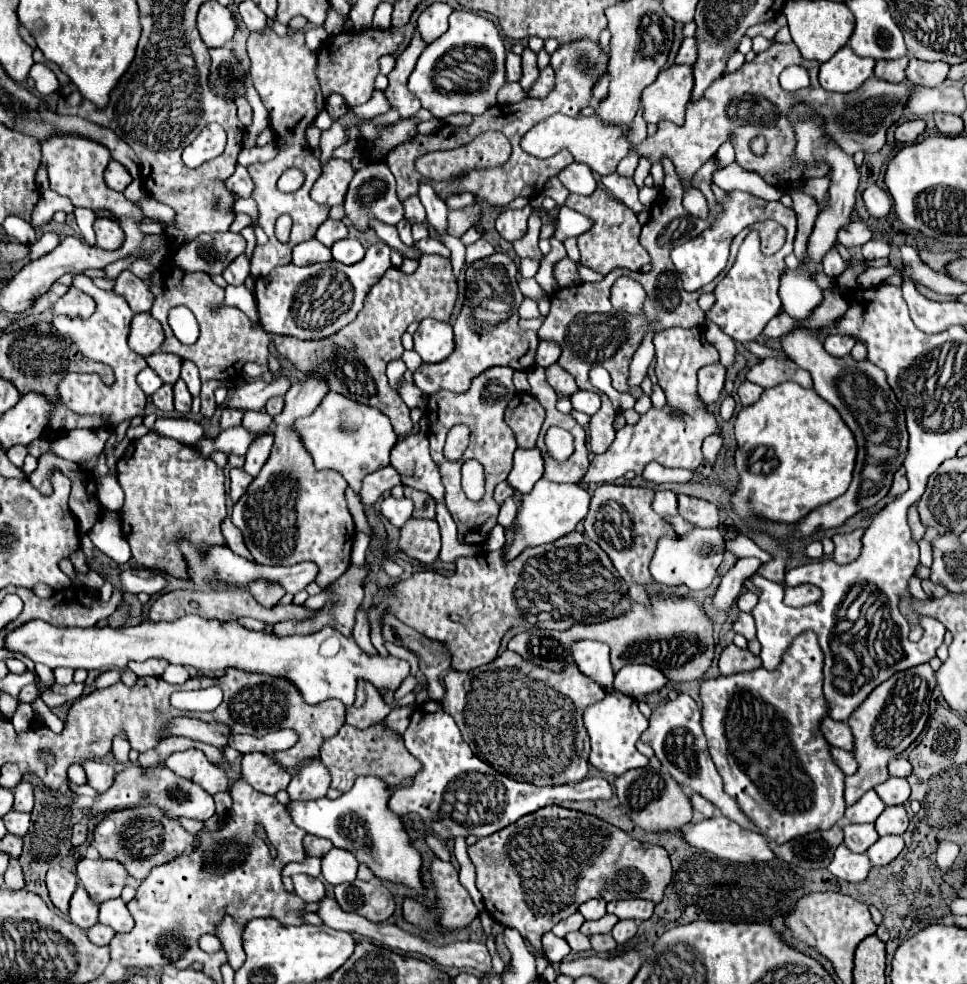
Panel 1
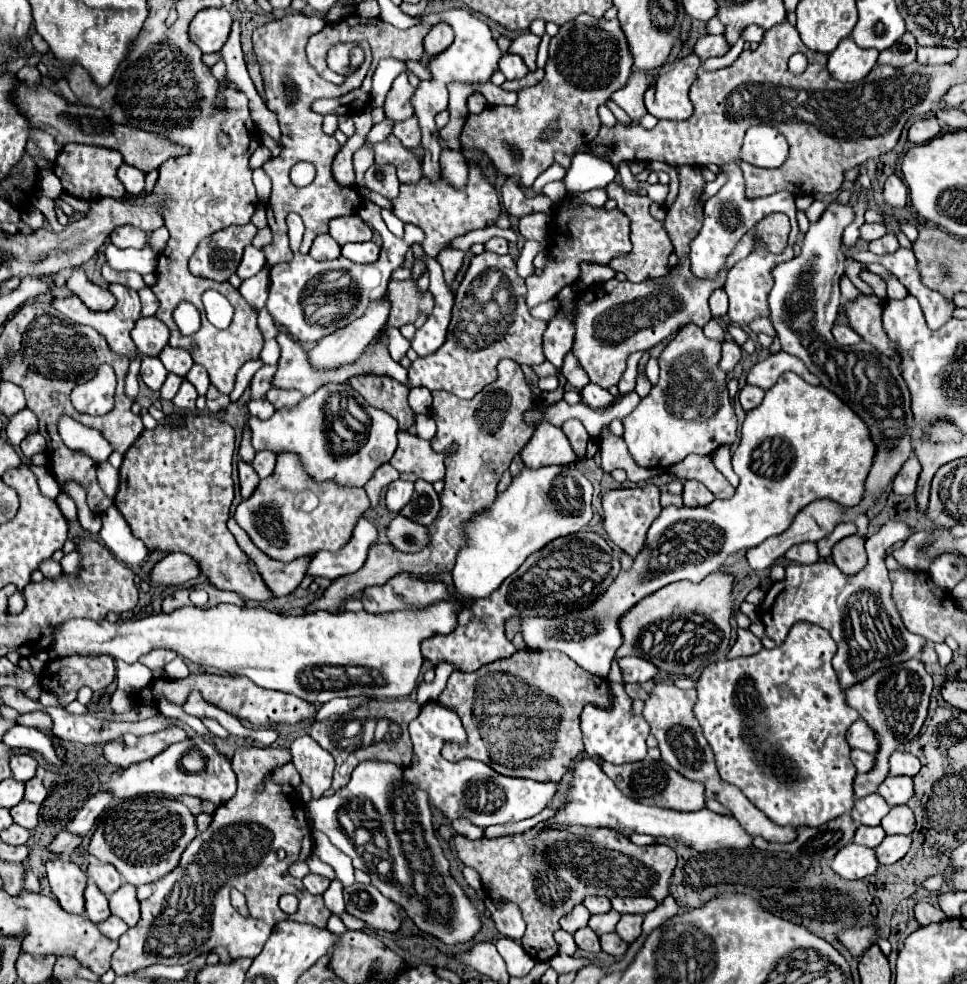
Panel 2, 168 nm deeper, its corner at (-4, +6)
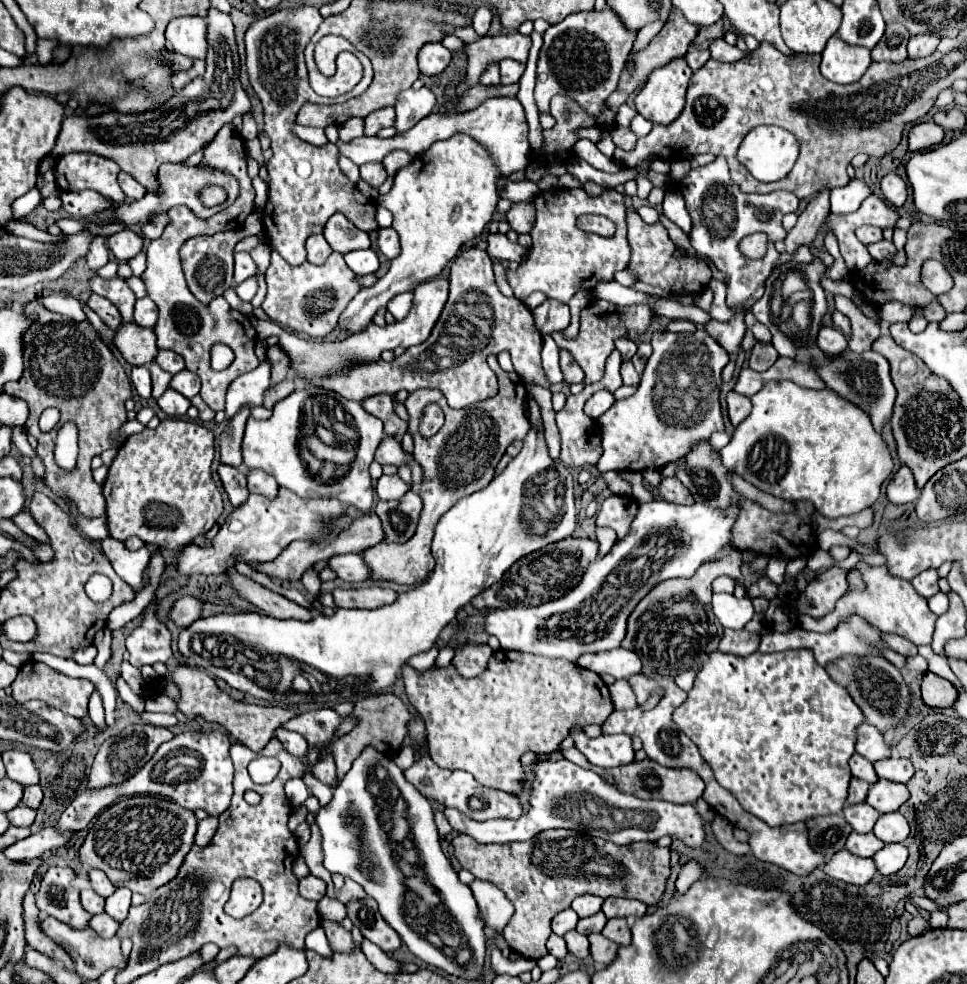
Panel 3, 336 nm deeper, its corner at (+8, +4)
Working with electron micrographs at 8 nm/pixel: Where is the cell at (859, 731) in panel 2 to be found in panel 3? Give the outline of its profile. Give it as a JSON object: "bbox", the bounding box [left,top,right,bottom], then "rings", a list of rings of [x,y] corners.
{"bbox":[857,724,891,762],"rings":[[[861,724],[857,728],[857,754],[865,756],[869,762],[877,762],[877,760],[883,760],[883,758],[889,758],[891,756],[891,748],[885,744],[883,740],[883,734],[871,726],[871,724]]]}

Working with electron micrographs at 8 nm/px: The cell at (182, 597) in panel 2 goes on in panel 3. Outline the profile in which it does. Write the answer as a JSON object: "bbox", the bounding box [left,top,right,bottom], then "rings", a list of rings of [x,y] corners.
{"bbox":[171,596,203,626],"rings":[[[183,596],[175,602],[175,606],[171,610],[171,620],[177,626],[189,626],[193,620],[197,620],[201,616],[201,608],[203,608],[203,604],[197,598]]]}

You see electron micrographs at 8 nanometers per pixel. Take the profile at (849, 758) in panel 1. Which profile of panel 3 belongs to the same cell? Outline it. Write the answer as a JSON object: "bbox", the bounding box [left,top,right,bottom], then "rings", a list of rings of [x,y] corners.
{"bbox":[849,754,879,784],"rings":[[[853,754],[853,756],[851,756],[849,766],[851,766],[851,774],[853,774],[855,778],[859,778],[859,780],[865,780],[865,782],[869,782],[869,784],[875,784],[875,782],[879,780],[877,774],[875,774],[875,770],[873,770],[873,764],[871,764],[867,758],[859,756],[859,754]]]}

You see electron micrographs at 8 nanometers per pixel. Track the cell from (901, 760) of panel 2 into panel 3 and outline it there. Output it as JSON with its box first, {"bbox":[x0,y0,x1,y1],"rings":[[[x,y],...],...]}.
{"bbox":[875,758,915,784],"rings":[[[887,758],[887,760],[875,762],[875,772],[877,772],[879,778],[907,784],[907,782],[913,778],[915,768],[913,768],[913,764],[911,764],[909,760],[905,760],[905,758]]]}

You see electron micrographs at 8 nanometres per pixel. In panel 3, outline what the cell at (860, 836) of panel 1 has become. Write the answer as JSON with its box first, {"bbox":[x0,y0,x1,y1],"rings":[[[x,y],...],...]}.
{"bbox":[845,832,885,858],"rings":[[[851,832],[849,838],[847,838],[847,844],[845,848],[849,852],[853,852],[855,856],[861,856],[861,858],[869,858],[873,856],[875,852],[879,852],[885,844],[875,836],[875,834],[857,834],[857,832]]]}

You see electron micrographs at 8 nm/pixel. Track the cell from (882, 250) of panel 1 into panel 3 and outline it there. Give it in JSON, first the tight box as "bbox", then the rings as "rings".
{"bbox":[867,240,895,262],"rings":[[[881,240],[881,242],[877,242],[877,244],[869,244],[867,246],[867,250],[869,250],[869,254],[873,256],[873,260],[877,260],[877,262],[881,262],[881,260],[891,260],[893,256],[895,256],[895,244],[891,242],[891,240]]]}

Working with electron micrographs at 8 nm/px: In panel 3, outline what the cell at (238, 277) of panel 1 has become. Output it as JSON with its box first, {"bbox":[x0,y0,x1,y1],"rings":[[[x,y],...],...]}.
{"bbox":[235,252,257,284],"rings":[[[237,252],[235,254],[235,282],[241,284],[255,274],[257,274],[257,264],[249,256],[249,252]]]}

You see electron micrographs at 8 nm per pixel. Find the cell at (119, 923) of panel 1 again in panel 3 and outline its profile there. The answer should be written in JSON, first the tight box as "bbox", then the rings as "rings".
{"bbox":[105,888,131,922],"rings":[[[117,888],[117,890],[107,898],[105,912],[107,912],[111,918],[115,918],[117,922],[123,922],[123,920],[127,918],[129,906],[131,906],[131,890],[129,890],[129,888]]]}

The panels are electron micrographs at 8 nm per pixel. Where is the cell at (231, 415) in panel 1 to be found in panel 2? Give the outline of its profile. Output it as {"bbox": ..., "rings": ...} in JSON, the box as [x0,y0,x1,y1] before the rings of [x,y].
{"bbox":[249,366,275,400],"rings":[[[261,366],[261,368],[255,372],[255,376],[253,376],[253,380],[251,380],[251,386],[249,386],[249,390],[251,390],[251,400],[259,400],[259,398],[263,398],[263,396],[267,394],[267,390],[269,390],[269,380],[273,378],[273,372],[275,372],[275,366]]]}

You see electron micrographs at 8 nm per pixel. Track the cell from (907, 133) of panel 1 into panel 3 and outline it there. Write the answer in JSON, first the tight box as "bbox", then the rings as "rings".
{"bbox":[909,122,945,152],"rings":[[[923,122],[909,130],[909,150],[921,152],[939,146],[945,140],[945,130],[935,122]]]}

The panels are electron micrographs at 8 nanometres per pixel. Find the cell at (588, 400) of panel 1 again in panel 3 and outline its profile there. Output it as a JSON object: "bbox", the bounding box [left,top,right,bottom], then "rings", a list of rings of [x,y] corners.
{"bbox":[585,390,615,420],"rings":[[[599,390],[585,402],[585,414],[597,420],[613,406],[613,402],[615,402],[615,396],[609,390]]]}

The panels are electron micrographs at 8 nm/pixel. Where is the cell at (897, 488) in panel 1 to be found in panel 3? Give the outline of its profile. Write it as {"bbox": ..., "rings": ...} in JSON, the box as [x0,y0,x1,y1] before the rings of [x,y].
{"bbox":[887,464,921,504],"rings":[[[903,464],[887,486],[887,498],[891,504],[907,504],[907,502],[915,502],[919,496],[921,490],[913,480],[913,472]]]}

